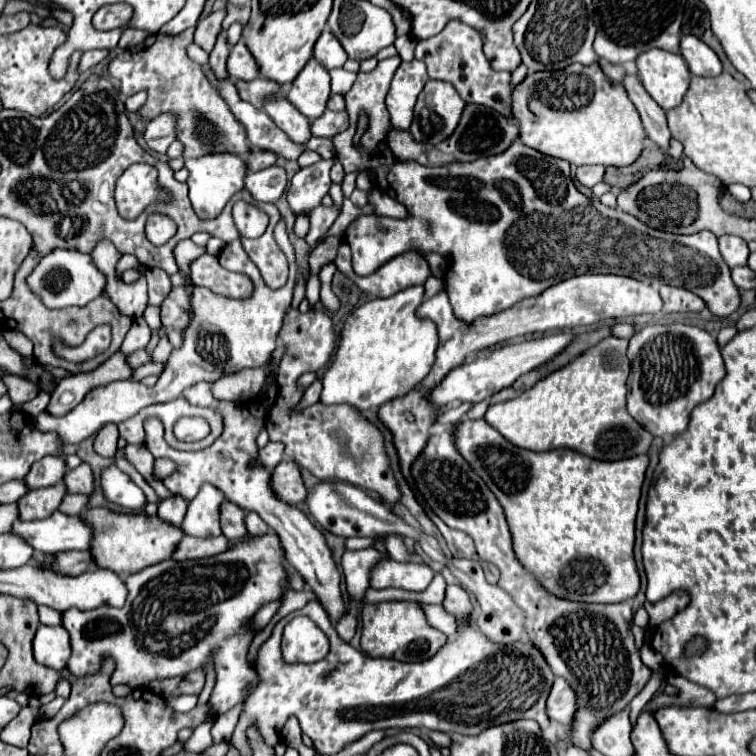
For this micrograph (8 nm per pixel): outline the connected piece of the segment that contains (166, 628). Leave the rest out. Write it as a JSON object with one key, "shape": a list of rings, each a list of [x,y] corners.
{"shape":[[[267,534],[267,536],[251,538],[247,542],[233,544],[225,552],[211,558],[185,560],[185,562],[163,560],[159,564],[147,566],[141,572],[129,574],[125,578],[125,586],[129,594],[123,608],[99,606],[87,612],[69,608],[63,614],[63,628],[69,632],[69,638],[71,638],[71,658],[67,662],[67,668],[73,674],[93,674],[97,672],[101,658],[109,654],[117,660],[117,668],[111,674],[111,684],[129,684],[131,688],[143,688],[153,680],[181,676],[181,674],[187,674],[189,670],[197,670],[197,666],[203,668],[207,664],[207,654],[215,650],[217,682],[209,702],[217,708],[221,716],[213,724],[211,735],[213,742],[229,742],[235,730],[235,724],[239,720],[239,714],[243,710],[241,700],[245,700],[247,696],[245,690],[247,688],[253,690],[259,682],[257,672],[247,664],[247,650],[253,636],[257,634],[249,630],[249,624],[257,608],[261,608],[271,600],[277,600],[283,594],[283,590],[287,588],[287,570],[289,570],[289,564],[283,558],[283,548],[279,544],[279,538]]]}

